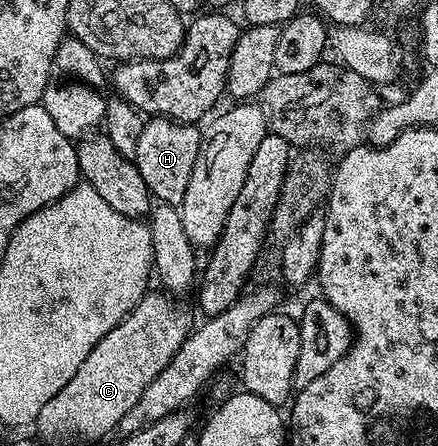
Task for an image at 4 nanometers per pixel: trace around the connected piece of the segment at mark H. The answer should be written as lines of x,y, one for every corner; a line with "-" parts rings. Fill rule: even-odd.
155,116
146,121
136,134
135,165
145,181
145,187
158,203
180,207
191,168
201,147
202,131
196,125
174,120
169,116

